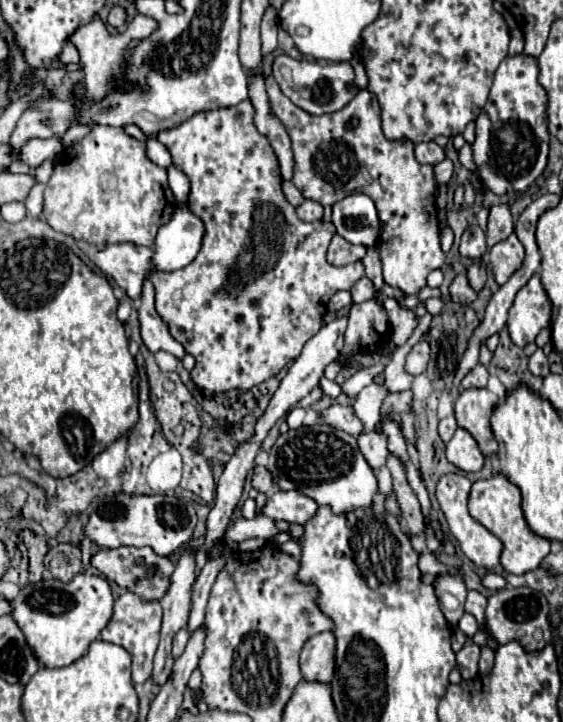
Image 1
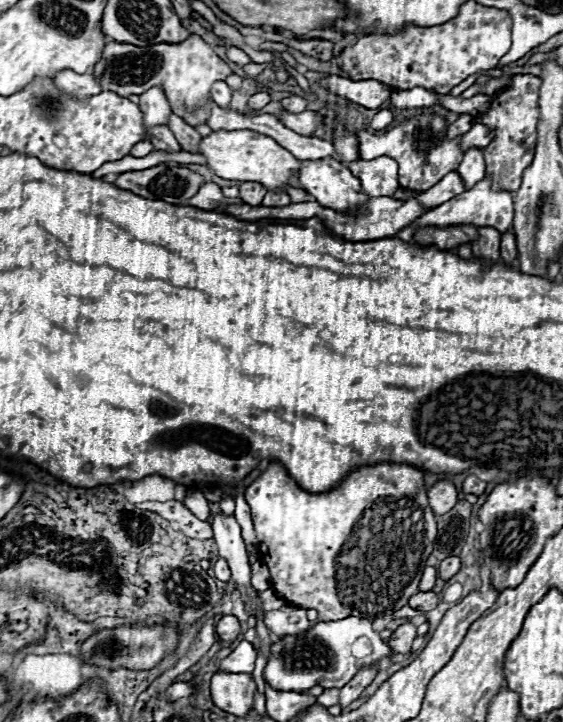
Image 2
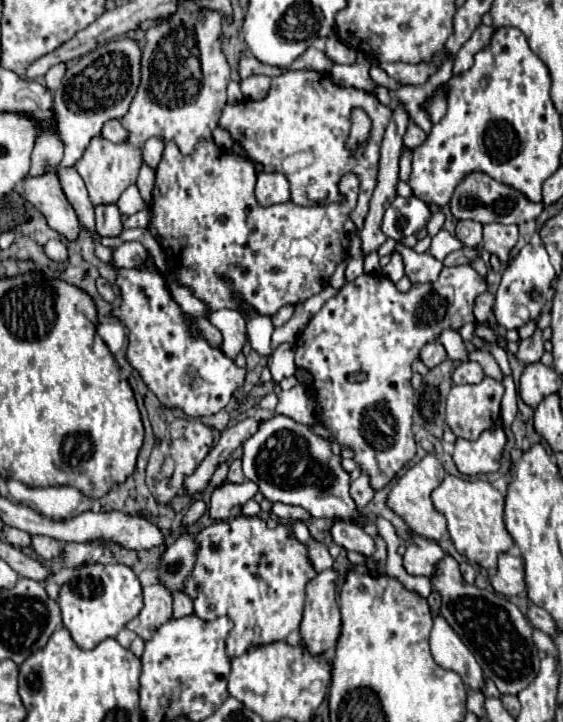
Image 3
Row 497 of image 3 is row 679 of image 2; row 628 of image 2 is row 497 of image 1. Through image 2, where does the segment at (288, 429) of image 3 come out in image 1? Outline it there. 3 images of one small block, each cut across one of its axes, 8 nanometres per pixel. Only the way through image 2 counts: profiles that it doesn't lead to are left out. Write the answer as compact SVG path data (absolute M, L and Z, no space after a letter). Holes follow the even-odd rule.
M328 424L300 426L298 430L288 430L286 434L278 436L268 454L270 458L266 468L270 470L272 480L280 490L304 492L320 506L330 506L334 514L348 514L358 508L370 508L372 498L378 492L378 480L360 454L354 436Z

